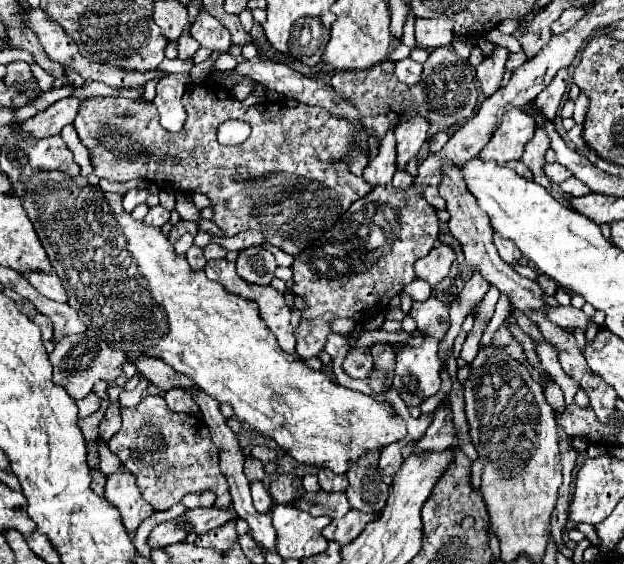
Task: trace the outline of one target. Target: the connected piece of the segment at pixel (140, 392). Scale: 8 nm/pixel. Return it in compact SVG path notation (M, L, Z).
M138 372L138 378L140 378L140 384L136 386L136 390L132 390L132 392L122 392L122 394L120 394L120 406L122 406L122 408L136 406L136 404L140 404L140 400L144 398L144 394L146 394L146 390L148 390L148 386L150 386L150 380L148 380L144 374L140 374L140 372Z

